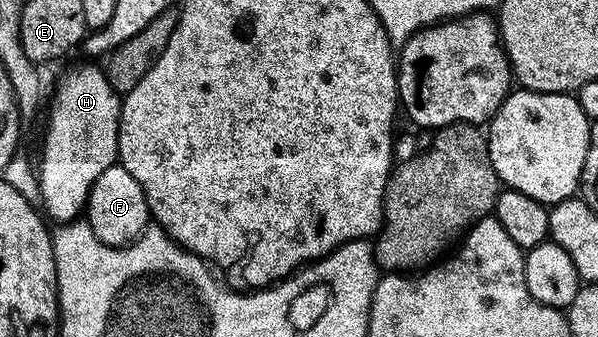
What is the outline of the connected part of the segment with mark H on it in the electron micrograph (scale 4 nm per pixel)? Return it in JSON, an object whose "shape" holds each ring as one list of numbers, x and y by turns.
{"shape":[[96,63,72,69,60,81,52,106,48,109,48,130,44,133,44,150,38,161,38,176,43,199,42,209,56,223,71,223,85,212,85,205,95,180,118,161,118,123,120,122,121,94,108,81,103,68]]}

